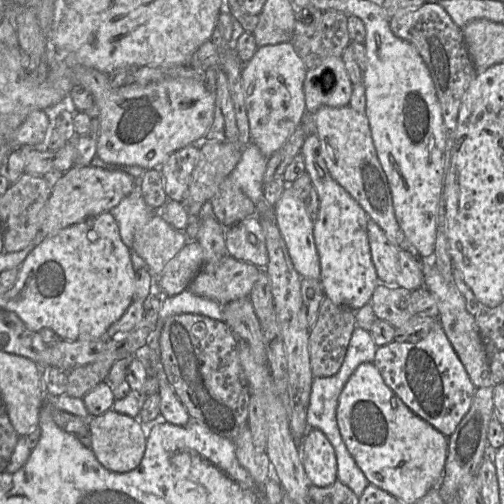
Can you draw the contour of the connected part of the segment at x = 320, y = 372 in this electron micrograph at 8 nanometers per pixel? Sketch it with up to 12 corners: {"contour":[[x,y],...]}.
{"contour":[[322,301],[309,333],[314,377],[340,370],[355,312]]}

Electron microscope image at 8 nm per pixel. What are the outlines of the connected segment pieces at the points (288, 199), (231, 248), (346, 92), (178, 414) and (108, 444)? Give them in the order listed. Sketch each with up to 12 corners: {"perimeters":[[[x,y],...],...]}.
{"perimeters":[[[287,185],[275,222],[302,278],[320,280],[314,222]],[[259,216],[226,228],[227,253],[265,269],[269,262]],[[340,57],[307,69],[306,111],[349,105],[353,85]],[[156,363],[160,416],[186,426],[189,413],[169,384],[161,363]],[[111,409],[91,418],[91,449],[104,468],[141,464],[148,431]]]}

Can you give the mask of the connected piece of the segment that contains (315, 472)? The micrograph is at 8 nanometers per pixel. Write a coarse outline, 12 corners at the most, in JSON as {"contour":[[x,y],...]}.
{"contour":[[308,430],[301,457],[311,485],[338,480],[334,447]]}

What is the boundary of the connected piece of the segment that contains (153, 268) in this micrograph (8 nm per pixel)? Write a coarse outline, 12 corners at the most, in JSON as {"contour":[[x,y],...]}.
{"contour":[[161,215],[135,233],[133,247],[156,281],[189,240]]}

